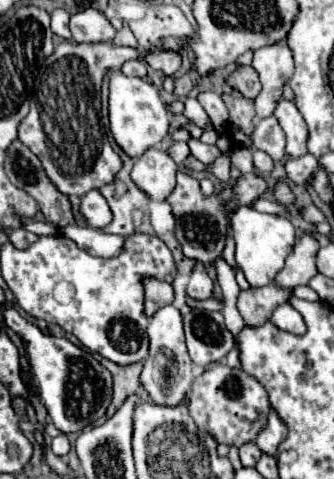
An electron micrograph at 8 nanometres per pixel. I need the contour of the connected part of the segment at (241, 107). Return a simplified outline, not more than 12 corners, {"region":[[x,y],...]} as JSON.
{"region":[[222,96],[230,112],[230,124],[252,132],[254,102]]}

